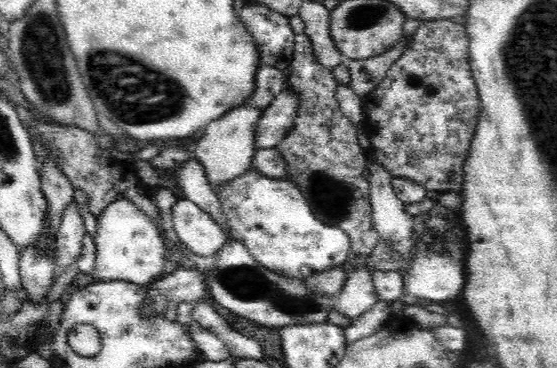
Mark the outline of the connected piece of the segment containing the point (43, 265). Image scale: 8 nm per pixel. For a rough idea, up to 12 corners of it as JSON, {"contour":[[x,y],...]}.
{"contour":[[43,249],[20,250],[21,286],[39,302],[53,286]]}

